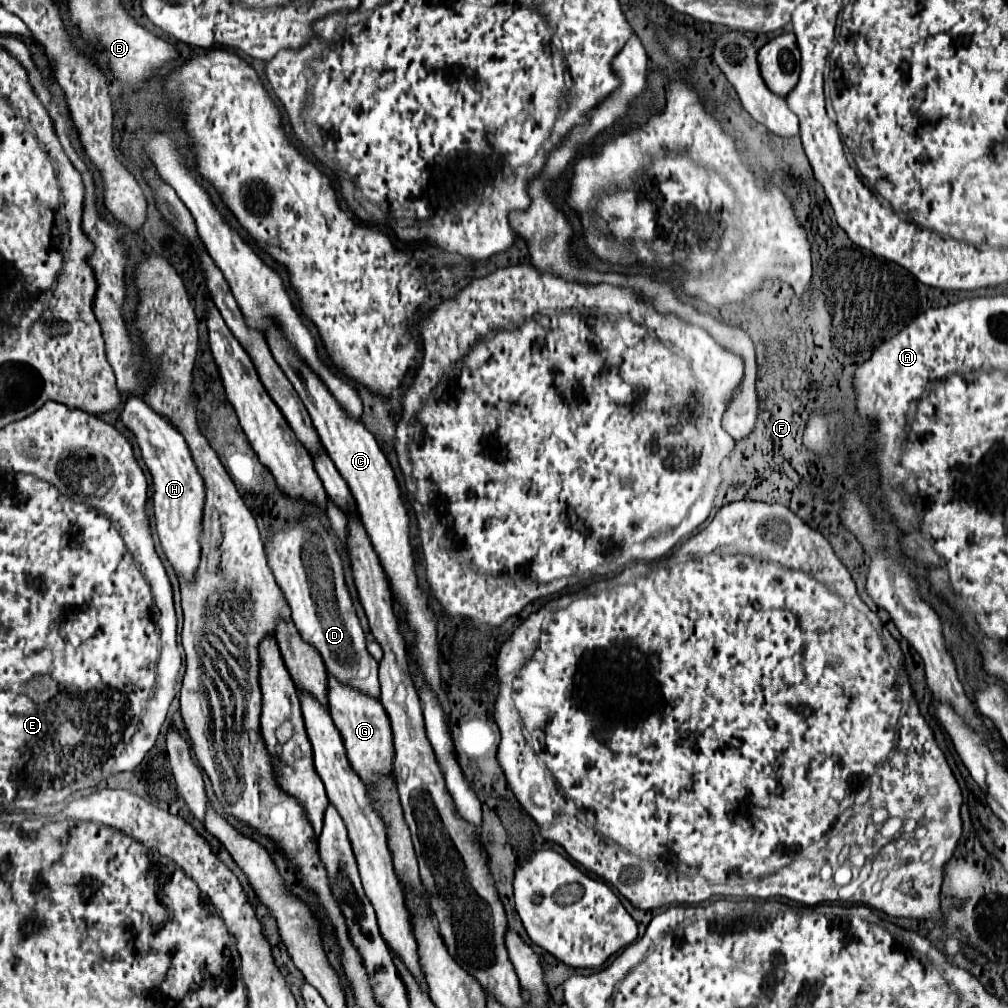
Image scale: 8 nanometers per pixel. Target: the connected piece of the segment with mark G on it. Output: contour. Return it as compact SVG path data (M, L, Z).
M328 673L328 705L330 715L344 737L348 761L352 761L352 769L356 769L360 779L368 785L368 781L372 783L372 777L376 777L376 773L384 773L384 769L392 771L392 729L386 709L380 705L380 701L374 697L366 697L366 693L358 693L358 689L352 689L352 685L344 685L340 679Z

